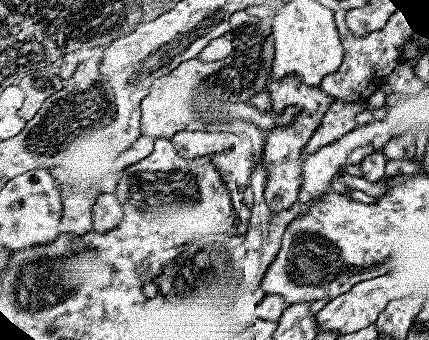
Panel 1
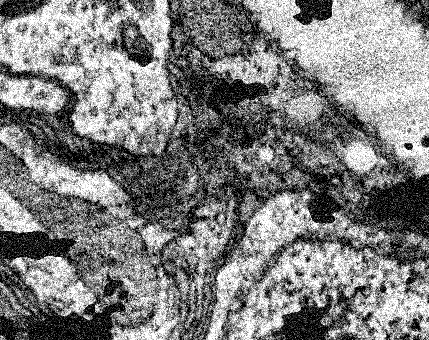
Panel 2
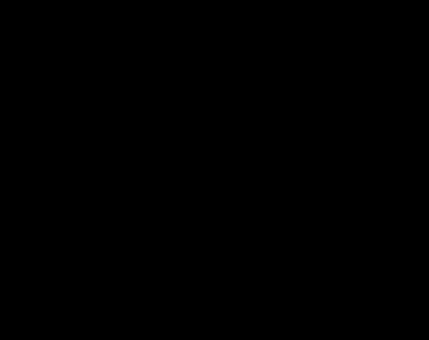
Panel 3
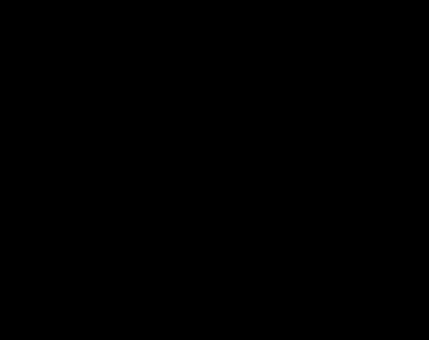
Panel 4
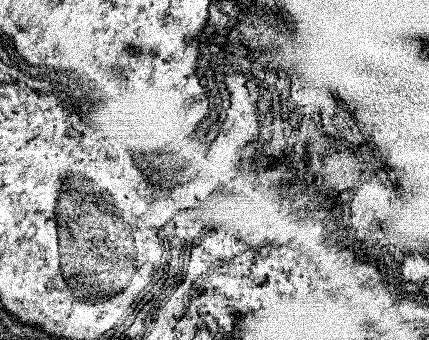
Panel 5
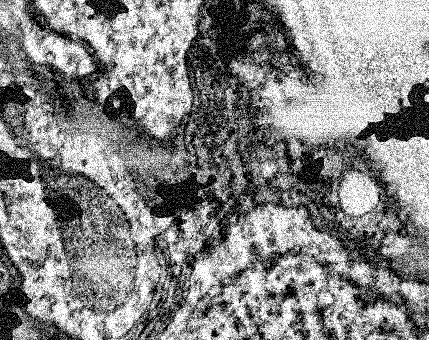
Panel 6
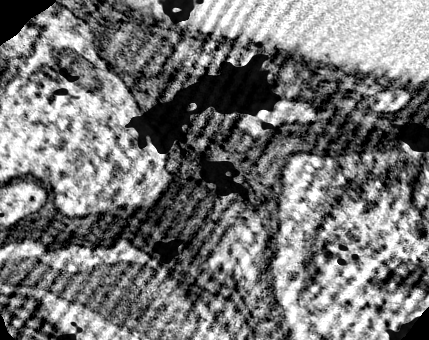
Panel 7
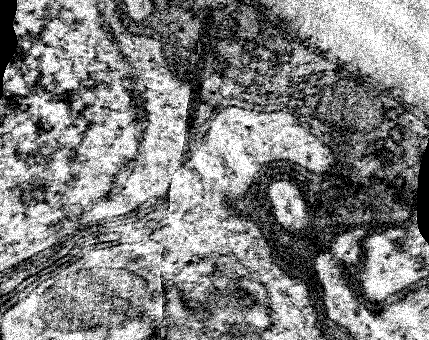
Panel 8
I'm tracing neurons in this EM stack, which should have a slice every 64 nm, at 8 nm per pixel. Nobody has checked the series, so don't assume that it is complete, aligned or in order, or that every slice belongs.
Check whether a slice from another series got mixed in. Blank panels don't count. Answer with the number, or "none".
1

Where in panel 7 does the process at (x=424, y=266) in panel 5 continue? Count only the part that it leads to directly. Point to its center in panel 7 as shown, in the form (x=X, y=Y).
(x=389, y=101)

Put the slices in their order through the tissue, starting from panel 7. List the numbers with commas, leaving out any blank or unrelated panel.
7, 2, 6, 5, 8

